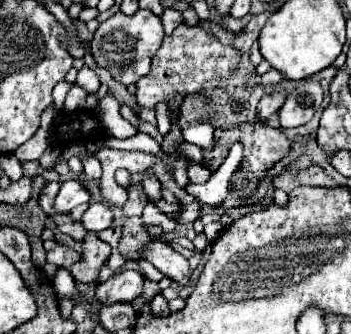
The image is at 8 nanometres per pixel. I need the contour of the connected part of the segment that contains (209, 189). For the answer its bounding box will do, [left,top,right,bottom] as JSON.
[185,143,243,207]

